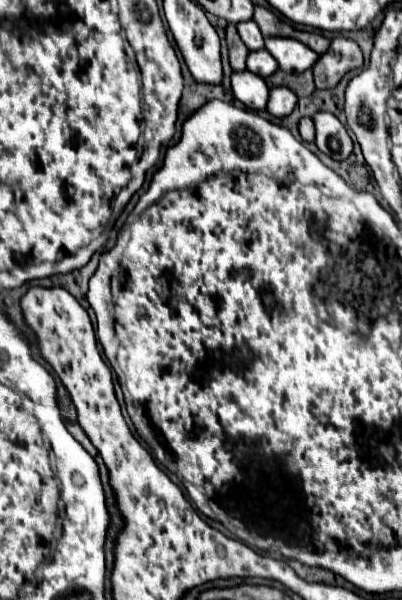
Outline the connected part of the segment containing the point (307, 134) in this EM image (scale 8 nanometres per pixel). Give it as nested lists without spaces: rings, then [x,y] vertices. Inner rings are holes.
[[[302,118],[300,120],[300,136],[304,142],[314,142],[314,122],[312,118]]]

